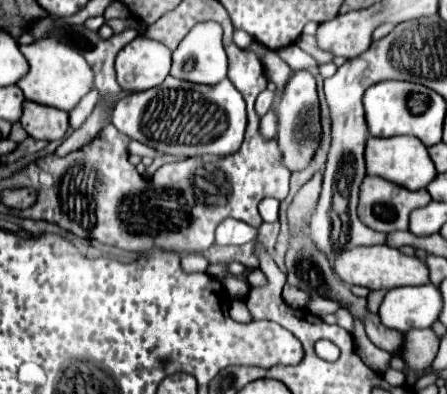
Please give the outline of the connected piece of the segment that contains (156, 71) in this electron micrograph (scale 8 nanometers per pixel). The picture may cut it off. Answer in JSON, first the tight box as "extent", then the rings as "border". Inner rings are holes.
{"extent":[115,35,171,91],"border":[[[137,35],[129,45],[125,45],[115,61],[117,81],[121,89],[145,91],[163,83],[169,75],[171,51],[145,35]]]}

